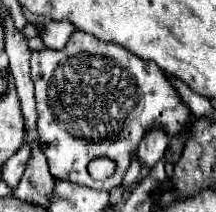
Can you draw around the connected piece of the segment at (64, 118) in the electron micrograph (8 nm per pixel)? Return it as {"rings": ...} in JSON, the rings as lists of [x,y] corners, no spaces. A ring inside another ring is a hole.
{"rings":[[[75,32],[65,48],[45,48],[31,56],[31,80],[37,100],[37,130],[53,178],[67,178],[79,186],[111,192],[121,184],[141,138],[149,130],[165,130],[177,136],[185,122],[193,124],[193,112],[183,104],[169,78],[153,66],[129,54],[123,46],[101,42],[93,34]],[[107,156],[117,162],[117,172],[105,182],[89,176],[87,164]]]}

